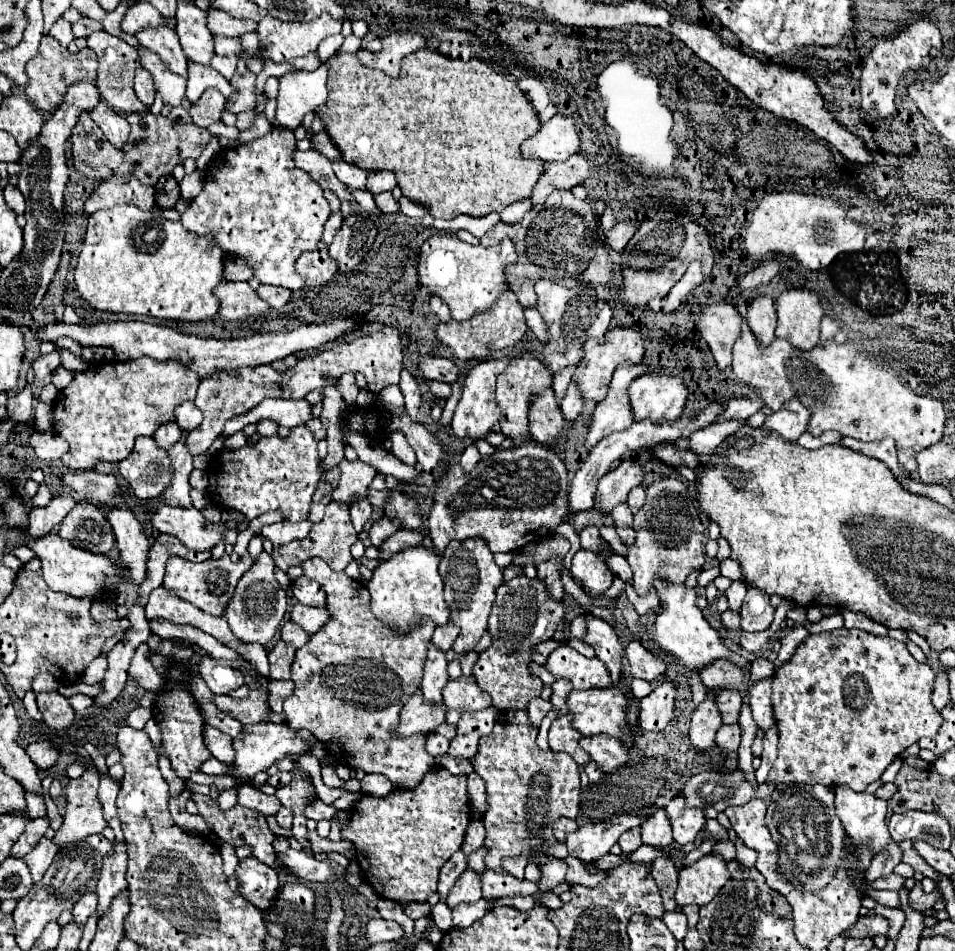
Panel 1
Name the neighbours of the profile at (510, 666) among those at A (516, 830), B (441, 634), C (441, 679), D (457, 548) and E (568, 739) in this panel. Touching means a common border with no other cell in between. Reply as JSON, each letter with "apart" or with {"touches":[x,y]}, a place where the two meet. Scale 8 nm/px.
{"A":{"touches":[512,709]},"B":"apart","C":"apart","D":{"touches":[492,604]},"E":"apart"}

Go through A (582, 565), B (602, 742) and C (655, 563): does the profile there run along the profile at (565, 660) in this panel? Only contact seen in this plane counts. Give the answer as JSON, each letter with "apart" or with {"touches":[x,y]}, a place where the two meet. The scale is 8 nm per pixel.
{"A":"apart","B":"apart","C":"apart"}

